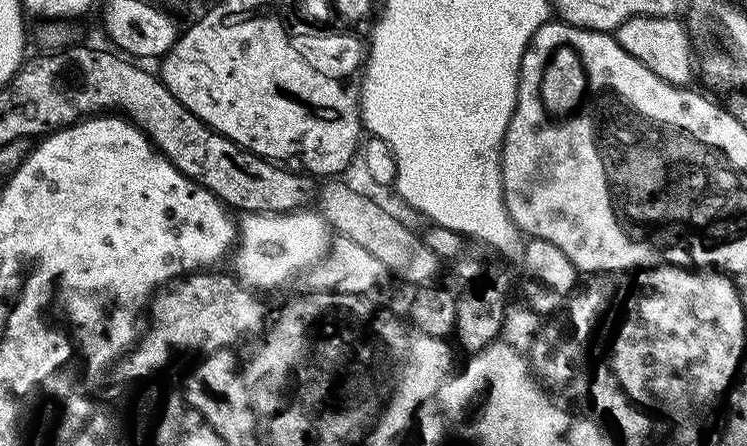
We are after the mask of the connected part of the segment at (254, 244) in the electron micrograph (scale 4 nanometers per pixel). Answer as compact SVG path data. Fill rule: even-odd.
M308 211L243 213L238 220L238 247L231 257L231 271L249 288L261 290L278 287L280 272L304 274L324 260L329 255L330 229L319 211Z

